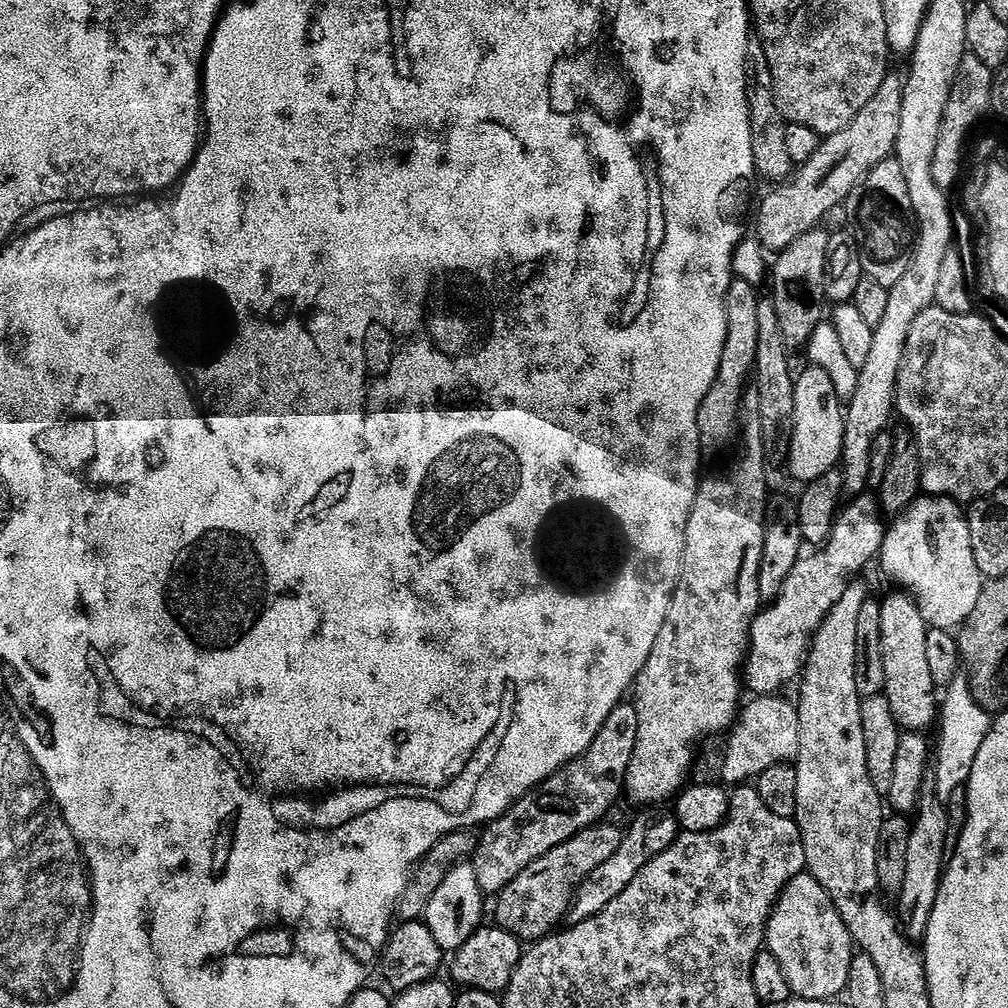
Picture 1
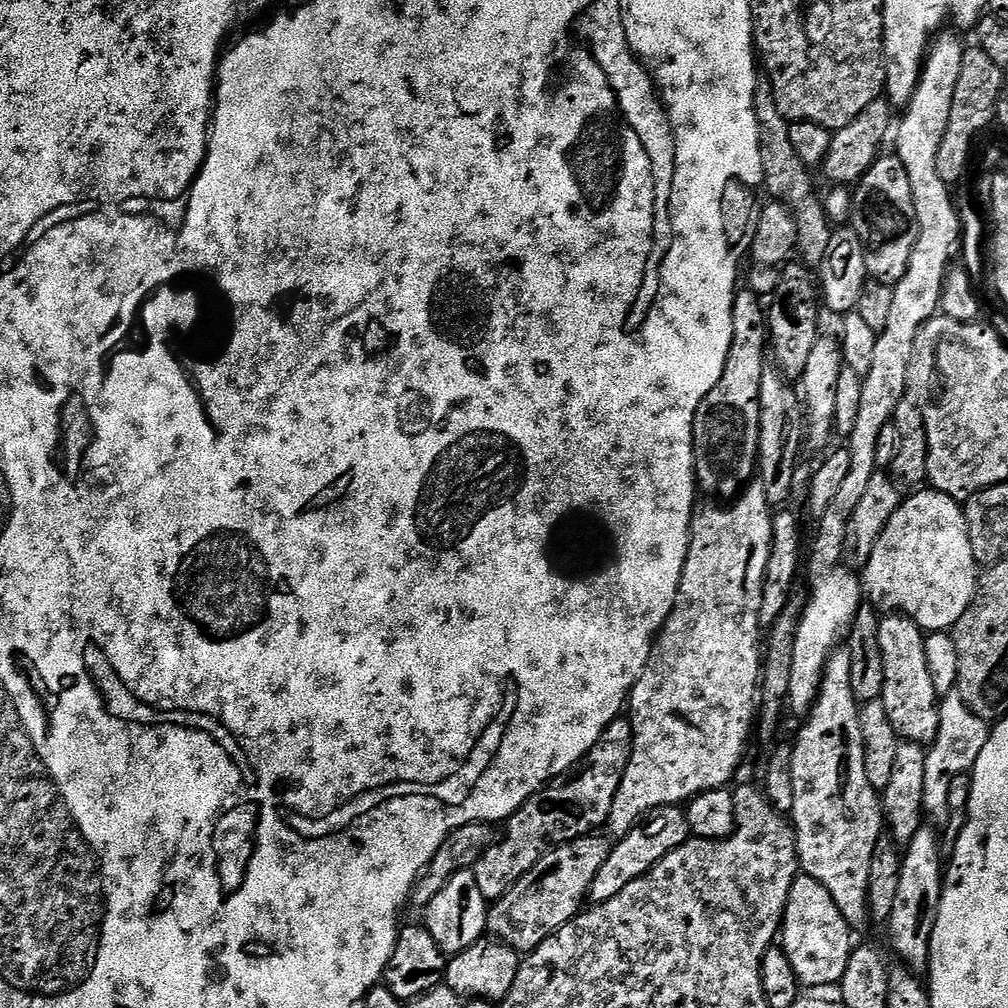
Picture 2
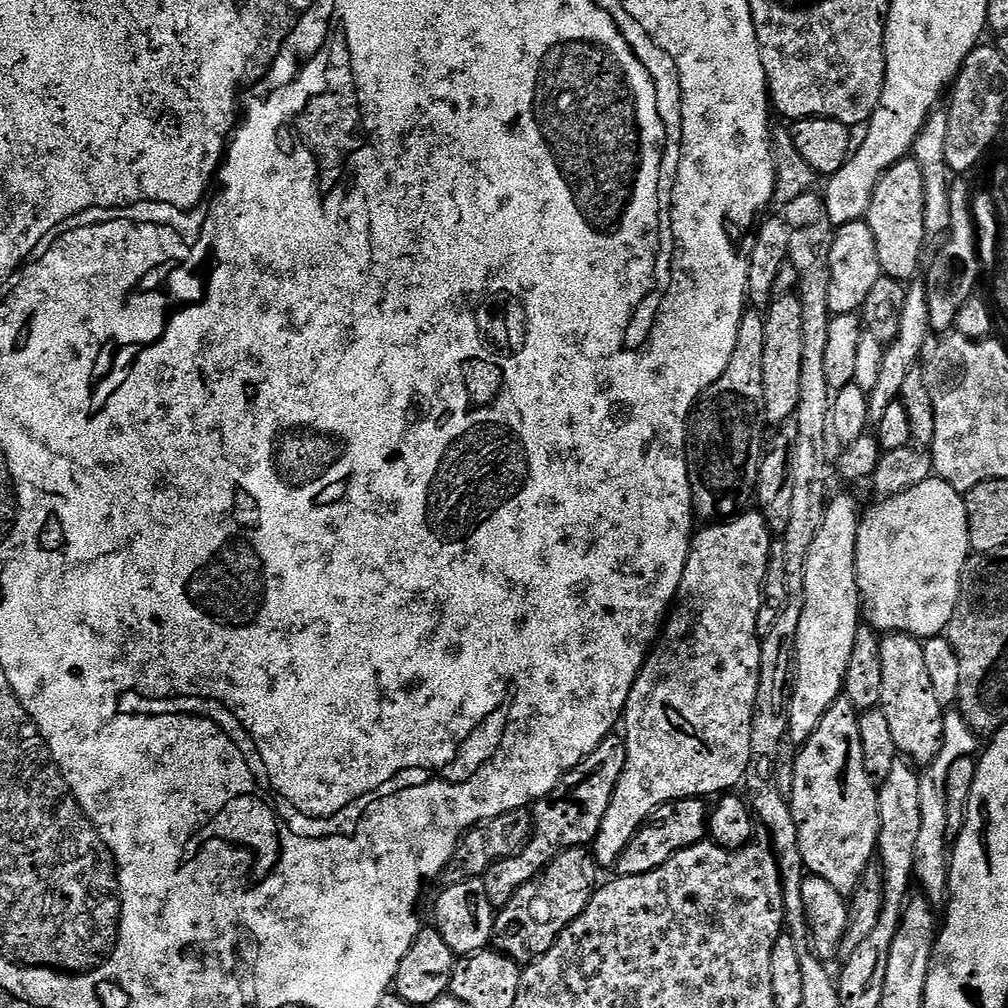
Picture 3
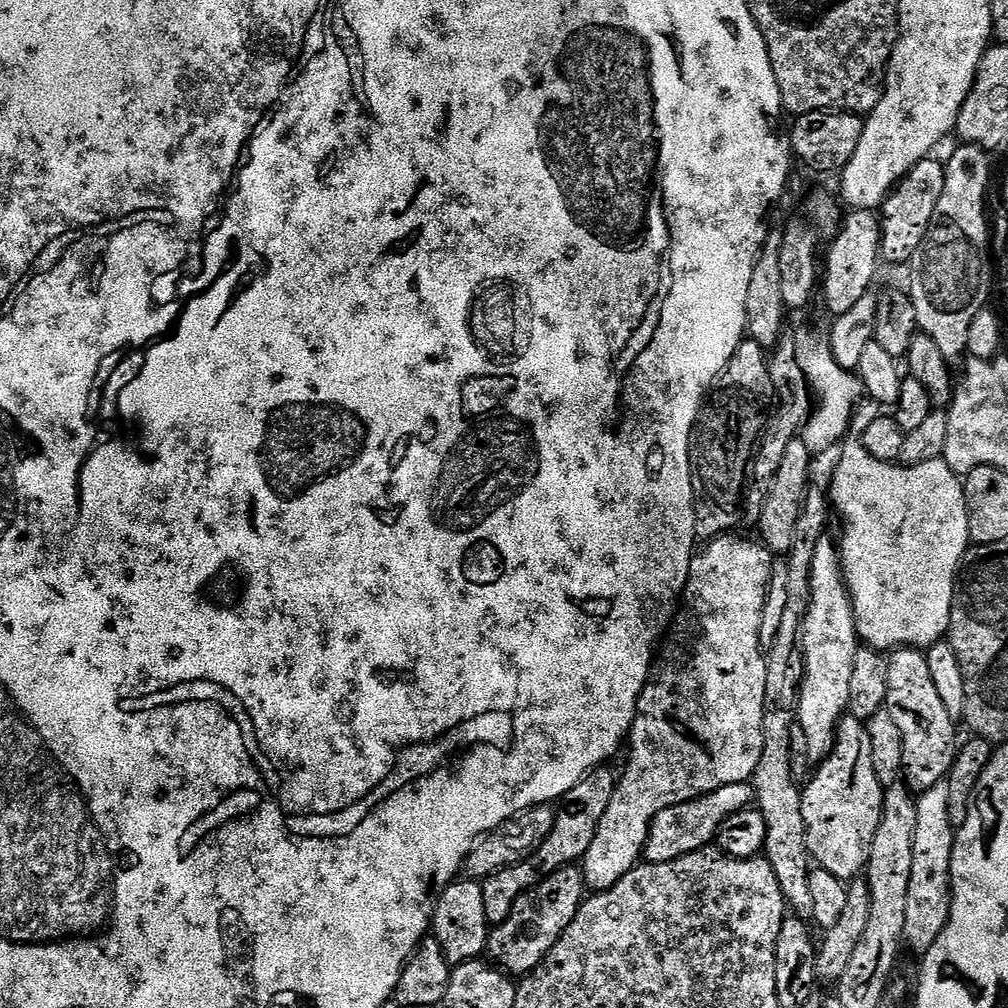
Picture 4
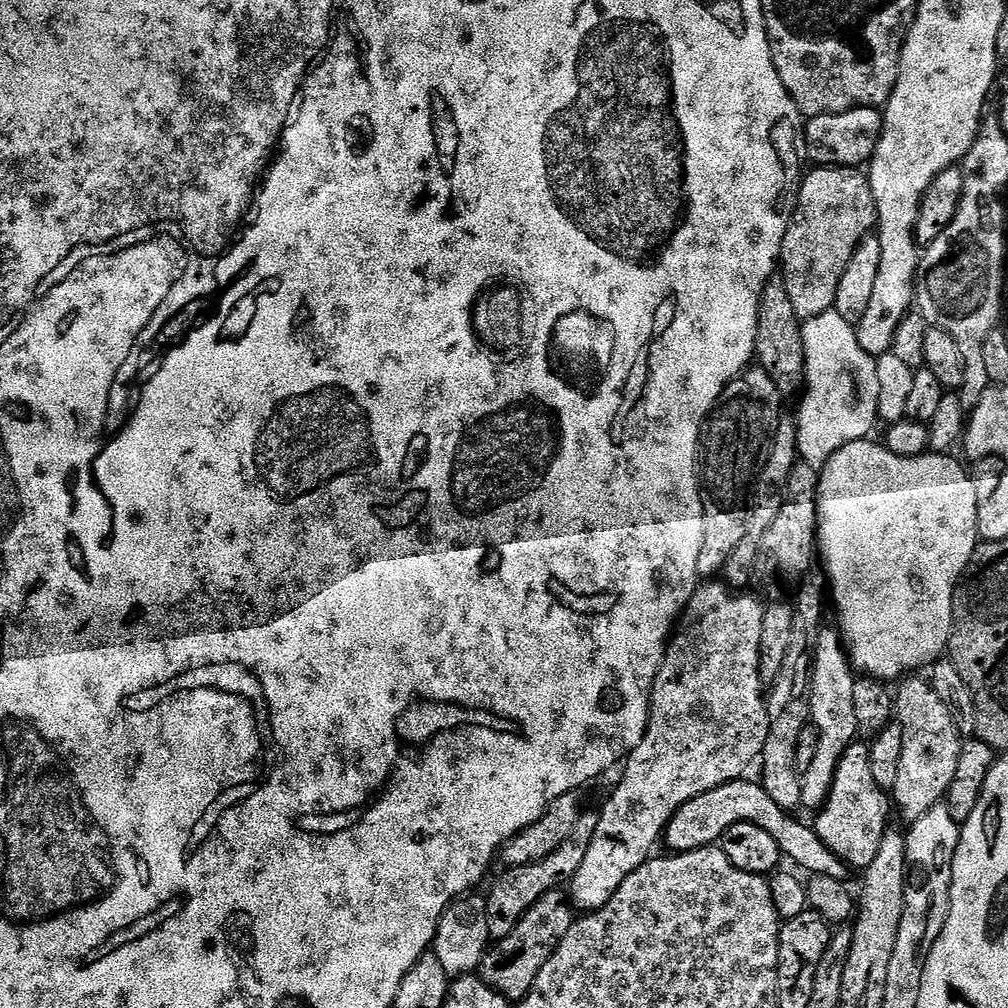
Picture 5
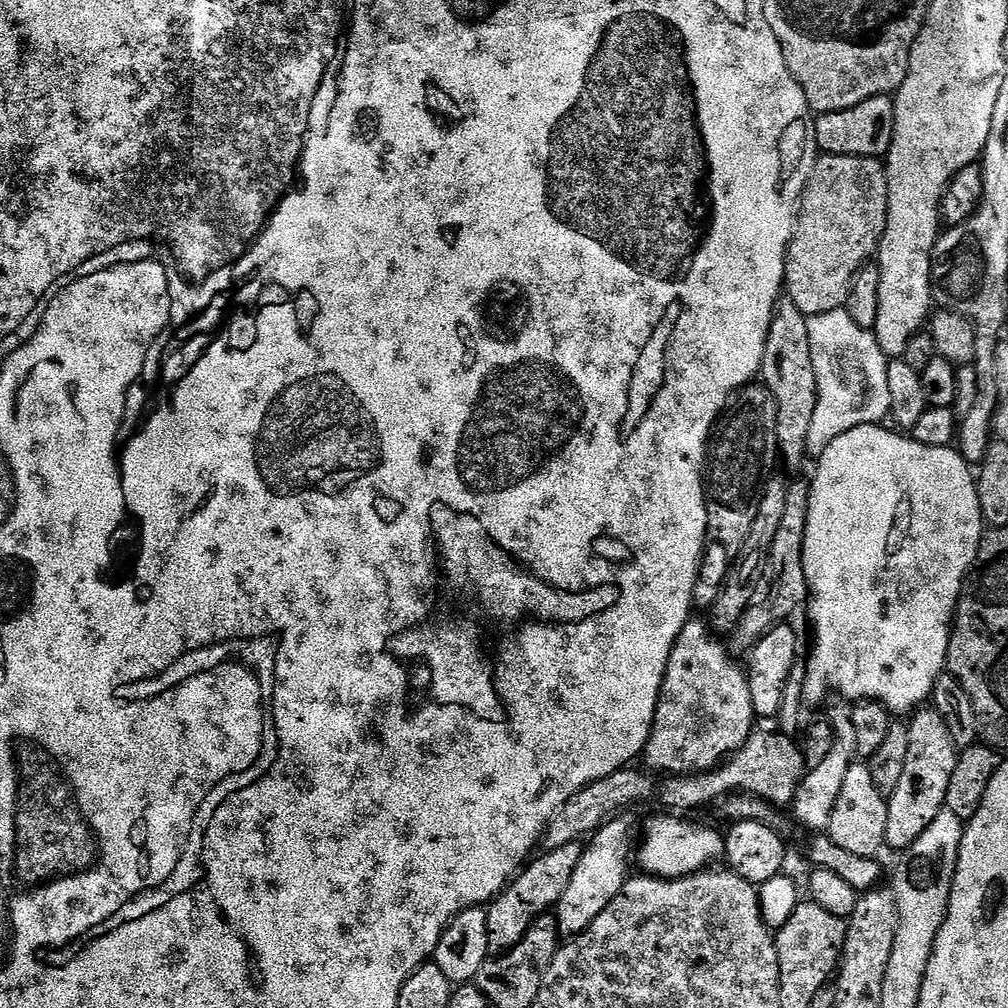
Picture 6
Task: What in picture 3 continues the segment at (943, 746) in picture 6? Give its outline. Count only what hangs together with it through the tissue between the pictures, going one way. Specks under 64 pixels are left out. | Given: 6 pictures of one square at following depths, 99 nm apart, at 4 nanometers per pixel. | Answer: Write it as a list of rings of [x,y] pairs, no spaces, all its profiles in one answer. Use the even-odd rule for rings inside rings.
[[[903,632],[885,635],[880,642],[882,654],[882,698],[879,709],[886,714],[886,722],[890,722],[890,735],[894,738],[897,753],[903,759],[916,766],[927,766],[938,758],[938,750],[942,750],[942,730],[944,729],[945,709],[940,706],[934,694],[933,683],[930,682],[929,671],[926,670],[924,645],[917,637],[906,636]]]

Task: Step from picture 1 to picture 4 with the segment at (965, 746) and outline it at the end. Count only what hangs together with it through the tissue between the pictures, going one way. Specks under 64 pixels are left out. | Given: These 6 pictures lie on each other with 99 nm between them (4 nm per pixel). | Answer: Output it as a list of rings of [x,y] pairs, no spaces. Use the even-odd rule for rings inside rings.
[[[947,783],[936,784],[916,800],[918,826],[914,830],[914,870],[910,870],[910,894],[906,896],[906,922],[903,943],[917,954],[934,946],[946,926],[952,909],[952,847],[956,832],[950,816]]]

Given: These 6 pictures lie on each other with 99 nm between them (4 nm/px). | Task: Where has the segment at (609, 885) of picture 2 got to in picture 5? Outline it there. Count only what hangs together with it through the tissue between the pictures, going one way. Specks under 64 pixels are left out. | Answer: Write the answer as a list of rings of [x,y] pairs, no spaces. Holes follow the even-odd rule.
[[[748,779],[731,780],[730,783],[718,786],[682,805],[664,829],[663,843],[668,843],[672,847],[669,849],[676,854],[692,852],[696,848],[715,845],[724,837],[726,830],[730,830],[735,824],[753,824],[762,826],[762,830],[766,830],[766,834],[770,834],[770,838],[778,842],[781,857],[788,859],[789,856],[798,867],[805,868],[808,874],[847,881],[849,865],[840,860],[838,854],[834,854],[834,850],[830,850],[826,842],[822,842],[822,838],[818,838],[815,827],[811,823],[803,824],[802,821],[795,820],[797,817],[793,813],[782,810],[782,806],[778,806],[778,802],[774,802],[774,798],[766,794],[763,783],[756,781],[755,784]]]

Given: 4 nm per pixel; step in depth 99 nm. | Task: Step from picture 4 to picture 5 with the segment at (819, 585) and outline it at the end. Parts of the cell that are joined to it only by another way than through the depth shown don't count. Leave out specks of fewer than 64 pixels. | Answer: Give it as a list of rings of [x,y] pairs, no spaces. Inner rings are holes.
[[[821,627],[820,637],[812,655],[812,693],[810,694],[810,724],[820,737],[816,740],[816,753],[802,772],[801,805],[806,809],[823,808],[836,778],[836,771],[844,752],[857,739],[854,718],[854,686],[858,676],[850,659],[849,649],[835,627]],[[836,631],[836,632],[835,632]]]

